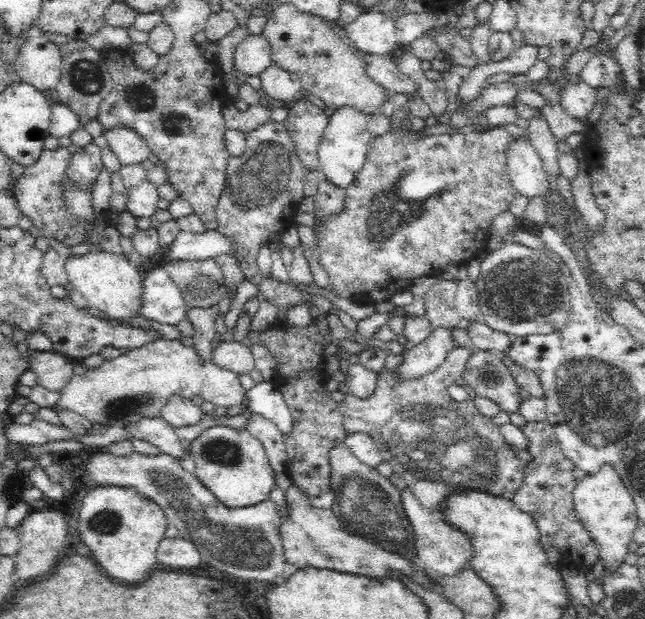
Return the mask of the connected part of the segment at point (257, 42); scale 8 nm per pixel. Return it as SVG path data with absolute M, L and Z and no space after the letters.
M249 33L235 49L233 61L242 77L258 77L273 62L270 43L262 35Z

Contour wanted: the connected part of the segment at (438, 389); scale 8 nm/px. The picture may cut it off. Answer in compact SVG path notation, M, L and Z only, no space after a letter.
M454 346L437 369L409 379L402 378L395 369L380 369L377 372L376 391L370 398L362 400L350 392L344 392L343 399L336 408L343 416L342 426L347 435L362 432L376 442L385 460L375 468L377 472L388 477L388 481L396 489L410 489L421 505L435 514L444 514L449 510L450 496L466 494L468 490L476 490L490 496L511 497L522 486L527 468L526 462L516 456L515 446L506 442L498 429L499 426L480 414L474 402L476 393L464 385L462 371L471 352L471 346Z

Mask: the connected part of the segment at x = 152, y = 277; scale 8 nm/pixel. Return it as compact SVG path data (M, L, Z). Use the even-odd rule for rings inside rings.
M163 268L144 274L144 304L140 315L160 324L176 327L186 316L186 299Z

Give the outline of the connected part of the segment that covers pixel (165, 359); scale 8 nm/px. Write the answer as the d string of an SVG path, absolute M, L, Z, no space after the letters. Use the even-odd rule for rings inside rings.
M179 338L155 340L150 344L130 349L129 352L124 352L116 358L104 360L100 366L88 369L85 374L72 376L70 382L62 388L56 405L81 414L92 423L100 423L104 426L122 426L126 429L126 426L136 424L142 418L160 418L162 408L166 406L172 396L186 399L202 396L203 402L208 402L215 408L227 409L246 402L246 394L246 388L242 386L237 371L218 365L212 358L203 359L196 347L185 346Z

